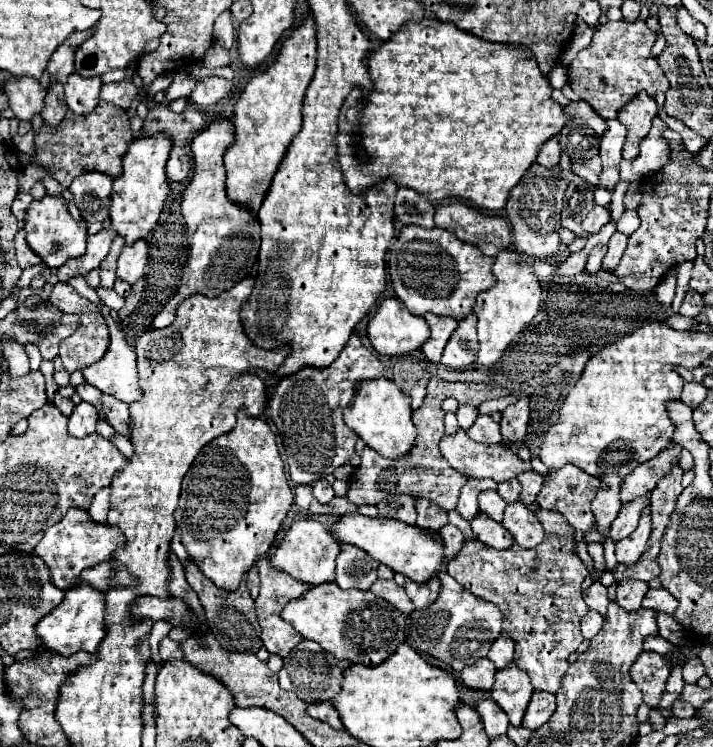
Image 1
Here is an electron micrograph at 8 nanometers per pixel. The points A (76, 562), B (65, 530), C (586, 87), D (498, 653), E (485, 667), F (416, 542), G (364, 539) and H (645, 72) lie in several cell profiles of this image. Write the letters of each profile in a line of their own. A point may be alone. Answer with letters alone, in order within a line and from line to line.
A B
C H
D
E
F G

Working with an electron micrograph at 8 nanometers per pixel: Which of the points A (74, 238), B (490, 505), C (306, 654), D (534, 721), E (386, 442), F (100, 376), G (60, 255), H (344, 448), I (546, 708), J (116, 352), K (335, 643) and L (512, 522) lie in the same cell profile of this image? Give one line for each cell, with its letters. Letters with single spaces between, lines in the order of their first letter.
A G
B
C
D I
E
F J
H
K
L

